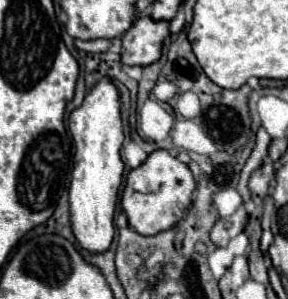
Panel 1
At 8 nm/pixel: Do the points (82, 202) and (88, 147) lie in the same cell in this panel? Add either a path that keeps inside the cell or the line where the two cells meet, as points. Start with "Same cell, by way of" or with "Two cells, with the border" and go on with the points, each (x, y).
Same cell, by way of (97, 172)

